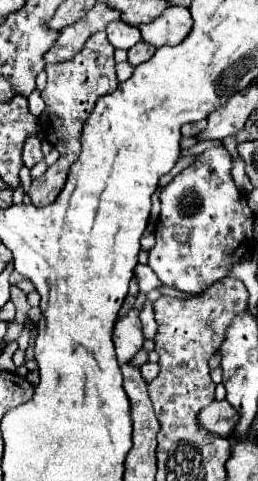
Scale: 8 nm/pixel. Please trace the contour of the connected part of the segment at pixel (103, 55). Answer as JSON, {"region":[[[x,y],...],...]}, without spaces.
{"region":[[[95,33],[85,41],[83,49],[73,59],[45,65],[47,87],[41,91],[41,97],[45,101],[45,111],[39,117],[39,125],[43,129],[43,133],[47,135],[47,141],[59,149],[61,157],[41,177],[33,179],[33,185],[29,189],[29,199],[35,207],[45,207],[57,199],[57,195],[61,193],[61,189],[65,185],[69,167],[77,161],[77,157],[81,153],[79,137],[81,137],[81,127],[83,127],[85,119],[89,117],[87,113],[93,111],[93,107],[101,95],[107,95],[109,91],[113,91],[119,85],[119,81],[115,79],[113,51],[115,49],[107,41],[107,35]]]}

